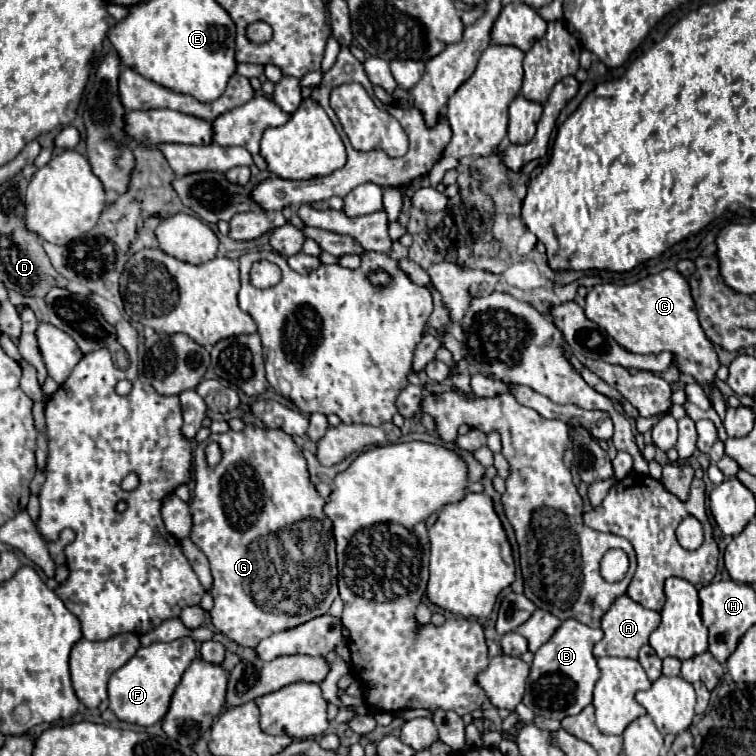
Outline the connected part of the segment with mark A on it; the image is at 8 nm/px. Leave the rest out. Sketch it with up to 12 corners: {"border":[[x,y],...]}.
{"border":[[629,596],[601,620],[599,656],[637,658],[661,614]]}

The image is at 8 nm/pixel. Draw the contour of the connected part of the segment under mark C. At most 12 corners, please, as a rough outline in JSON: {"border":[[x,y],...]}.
{"border":[[663,270],[597,284],[585,316],[627,352],[673,352],[697,382],[721,366],[689,284]]}

